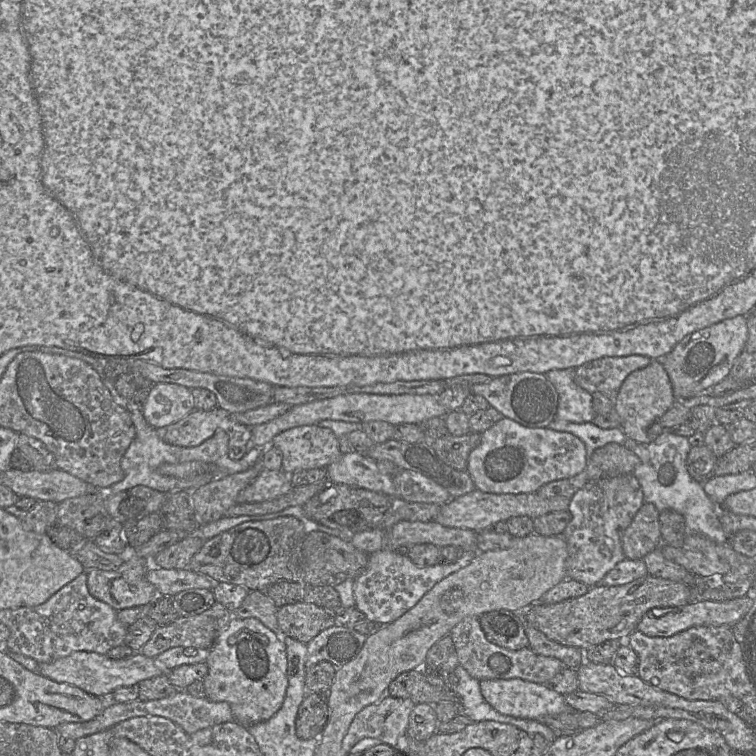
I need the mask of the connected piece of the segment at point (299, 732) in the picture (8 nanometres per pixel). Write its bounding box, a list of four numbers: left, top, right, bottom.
[295,692,328,740]

